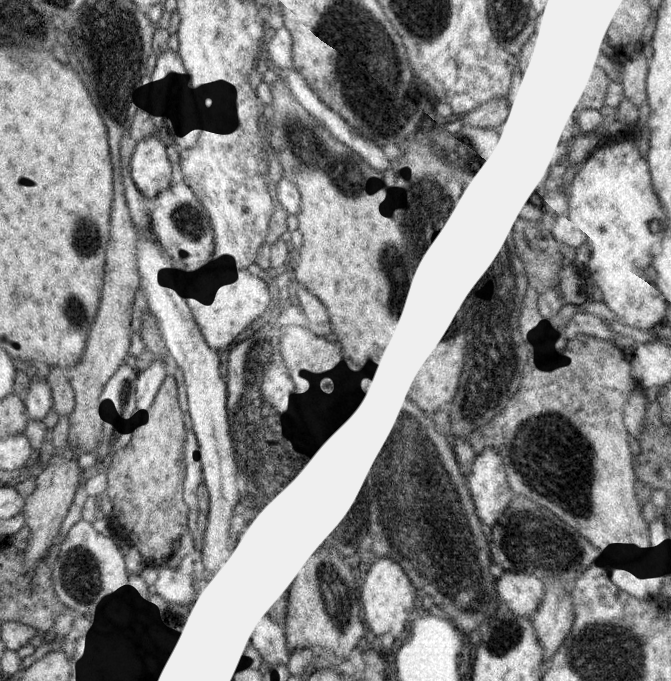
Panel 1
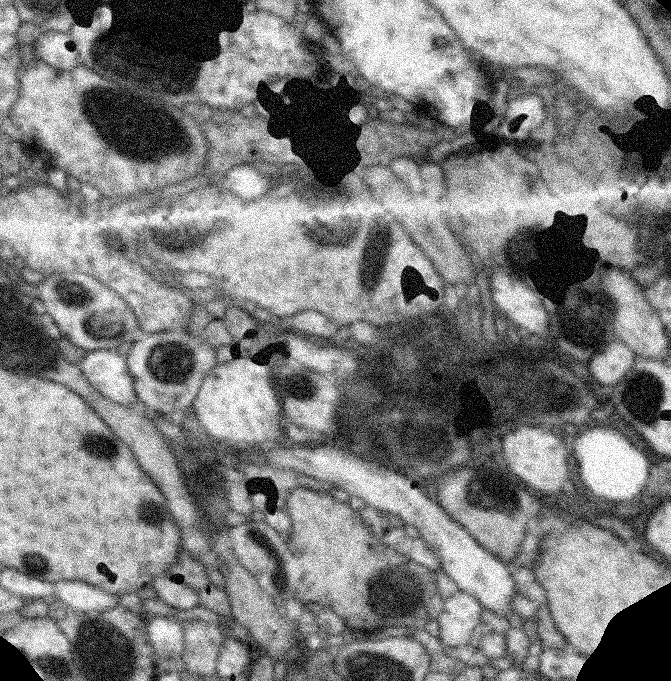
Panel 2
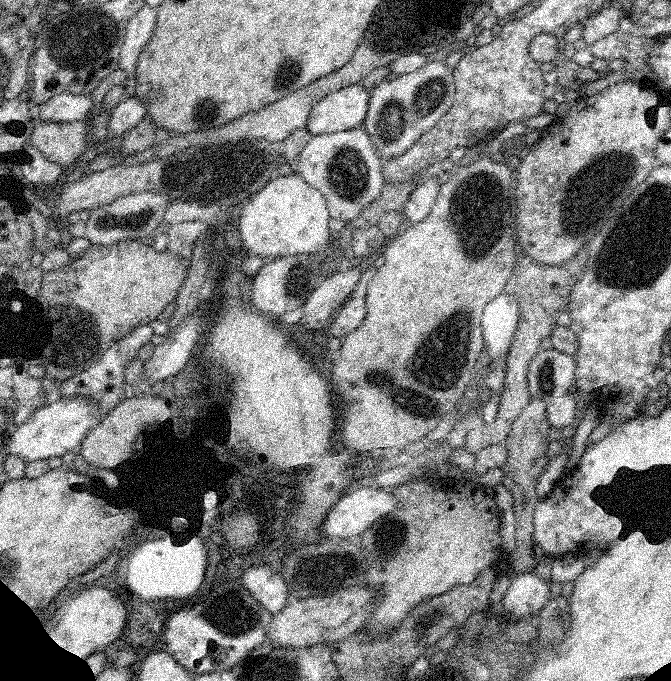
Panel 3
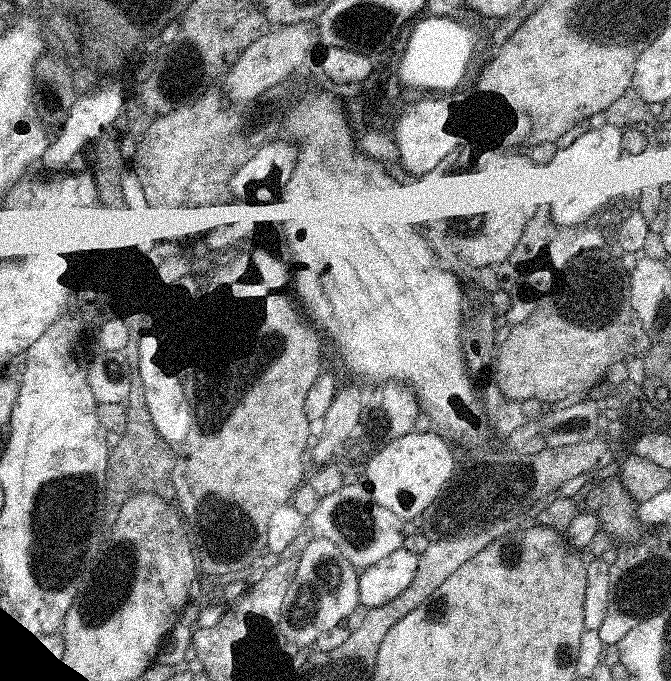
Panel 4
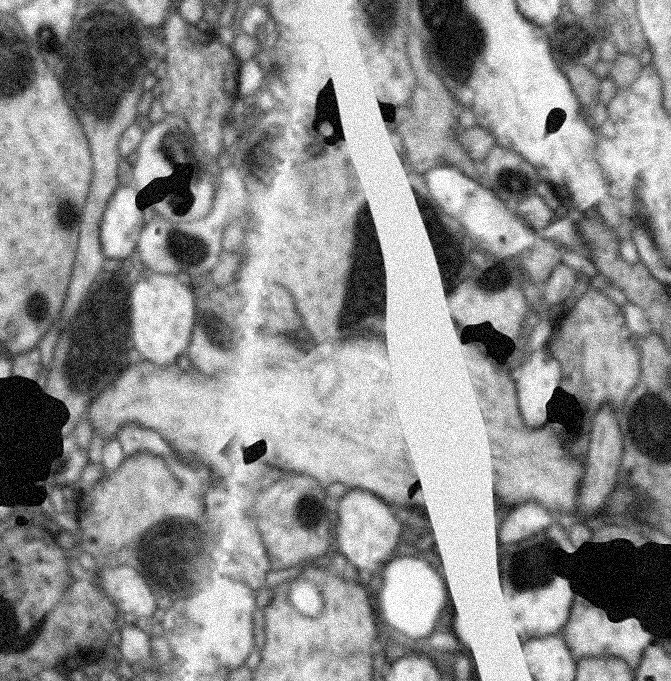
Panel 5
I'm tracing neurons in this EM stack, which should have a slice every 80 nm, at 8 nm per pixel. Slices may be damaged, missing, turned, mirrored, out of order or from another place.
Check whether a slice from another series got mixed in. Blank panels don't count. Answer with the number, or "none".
none

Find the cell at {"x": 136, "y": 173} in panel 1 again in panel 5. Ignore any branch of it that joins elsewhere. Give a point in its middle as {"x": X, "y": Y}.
{"x": 123, "y": 223}

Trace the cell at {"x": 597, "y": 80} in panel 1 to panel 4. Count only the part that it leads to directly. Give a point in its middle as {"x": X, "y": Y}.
{"x": 0, "y": 401}

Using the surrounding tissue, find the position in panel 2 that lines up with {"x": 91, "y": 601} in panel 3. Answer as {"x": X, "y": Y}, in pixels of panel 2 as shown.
{"x": 662, "y": 527}

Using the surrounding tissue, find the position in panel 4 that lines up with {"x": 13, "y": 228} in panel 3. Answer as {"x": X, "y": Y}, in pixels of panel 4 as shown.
{"x": 669, "y": 391}

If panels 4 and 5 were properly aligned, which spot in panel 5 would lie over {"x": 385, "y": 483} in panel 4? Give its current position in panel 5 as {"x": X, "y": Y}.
{"x": 178, "y": 298}

